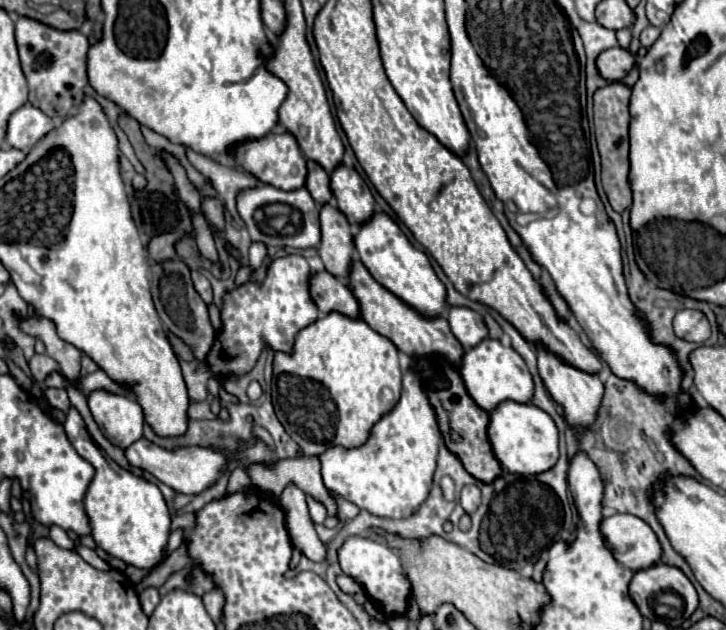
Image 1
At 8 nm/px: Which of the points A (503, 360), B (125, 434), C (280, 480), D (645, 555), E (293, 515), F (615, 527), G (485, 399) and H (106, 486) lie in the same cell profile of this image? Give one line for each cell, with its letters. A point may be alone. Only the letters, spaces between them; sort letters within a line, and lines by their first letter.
A G
B
C
D F
E
H

